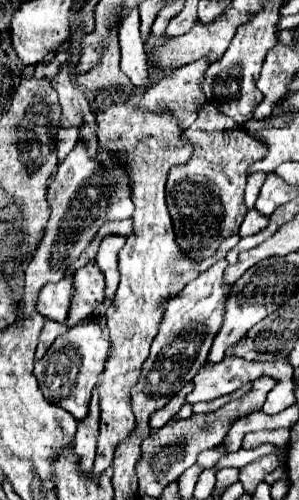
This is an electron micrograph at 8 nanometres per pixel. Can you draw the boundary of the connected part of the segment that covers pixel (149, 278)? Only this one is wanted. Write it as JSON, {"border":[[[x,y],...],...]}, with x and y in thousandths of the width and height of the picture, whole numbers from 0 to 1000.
{"border":[[[371,194],[351,202],[351,210],[318,230],[324,230],[324,250],[331,250],[324,258],[331,286],[358,294],[365,302],[391,306],[405,326],[418,326],[431,354],[438,354],[445,406],[452,406],[452,426],[438,434],[445,466],[425,474],[418,494],[398,502],[405,566],[351,626],[358,654],[365,654],[365,678],[371,678],[371,702],[365,702],[351,742],[331,762],[338,866],[324,882],[318,930],[304,942],[311,958],[331,958],[338,946],[371,934],[391,886],[405,886],[405,878],[445,866],[452,838],[445,838],[431,782],[472,750],[472,730],[492,718],[505,682],[532,662],[565,594],[585,594],[639,558],[692,542],[712,526],[749,518],[779,490],[799,482],[799,470],[773,470],[749,478],[712,514],[672,526],[652,526],[612,514],[585,486],[572,434],[552,410],[552,362],[559,362],[565,338],[599,326],[625,326],[625,318],[645,306],[645,290],[612,274],[592,234],[565,218],[492,222],[431,198],[385,206]]]}

